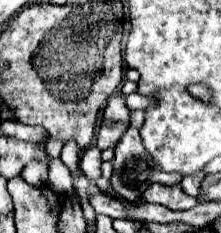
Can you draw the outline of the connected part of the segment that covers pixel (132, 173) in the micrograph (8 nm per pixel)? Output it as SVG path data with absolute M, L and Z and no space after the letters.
M133 110L131 116L131 128L127 130L127 136L123 136L123 140L117 144L115 148L115 160L113 160L113 176L111 176L111 186L113 190L127 202L139 202L141 194L145 188L149 188L151 184L163 184L163 186L175 186L181 182L181 174L173 172L173 174L165 174L159 172L159 168L155 168L155 162L151 162L151 156L147 156L143 144L141 144L141 136L139 130L143 126L145 120L145 110Z

